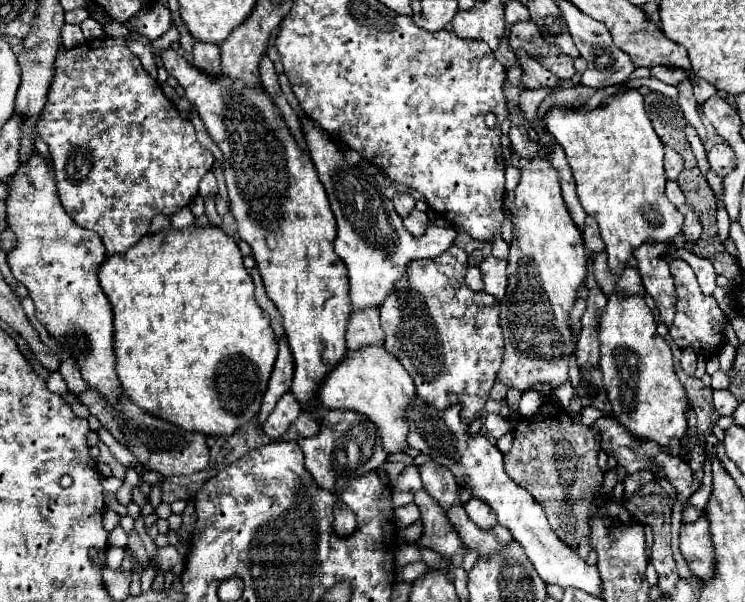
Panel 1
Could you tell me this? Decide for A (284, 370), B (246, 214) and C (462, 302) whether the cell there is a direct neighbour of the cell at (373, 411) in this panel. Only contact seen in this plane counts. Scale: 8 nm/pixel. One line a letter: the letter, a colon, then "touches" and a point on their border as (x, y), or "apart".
A: apart
B: touches (325, 376)
C: touches (402, 366)

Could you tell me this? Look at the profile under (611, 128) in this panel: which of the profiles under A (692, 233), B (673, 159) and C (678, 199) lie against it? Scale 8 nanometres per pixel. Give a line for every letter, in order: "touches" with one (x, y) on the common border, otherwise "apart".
A: touches (683, 218)
B: touches (663, 164)
C: touches (668, 197)

